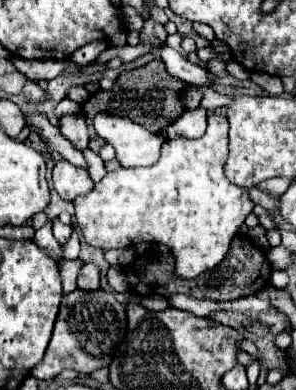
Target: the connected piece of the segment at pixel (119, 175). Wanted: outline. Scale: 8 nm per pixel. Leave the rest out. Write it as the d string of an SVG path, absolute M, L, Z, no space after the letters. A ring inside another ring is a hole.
M210 114L208 116L208 130L202 138L196 138L196 140L188 140L188 138L174 138L174 140L166 140L164 146L162 146L162 156L160 160L154 164L154 166L148 166L148 168L120 168L120 170L114 170L114 172L108 172L98 184L94 184L92 192L84 194L84 196L78 196L74 200L74 208L76 208L76 220L78 220L78 226L86 238L86 242L94 248L102 248L102 250L110 250L110 248L128 248L128 244L138 244L138 242L162 242L170 248L170 252L174 254L174 260L176 260L176 266L174 266L174 274L178 278L196 278L198 274L206 272L206 270L212 270L214 266L218 266L222 262L222 258L226 256L228 248L230 248L230 242L232 238L236 236L238 228L244 224L246 216L252 214L252 208L254 208L254 202L248 194L248 188L242 188L242 186L236 186L232 184L226 174L224 174L224 166L226 166L226 160L228 160L228 120L226 116L222 114Z

